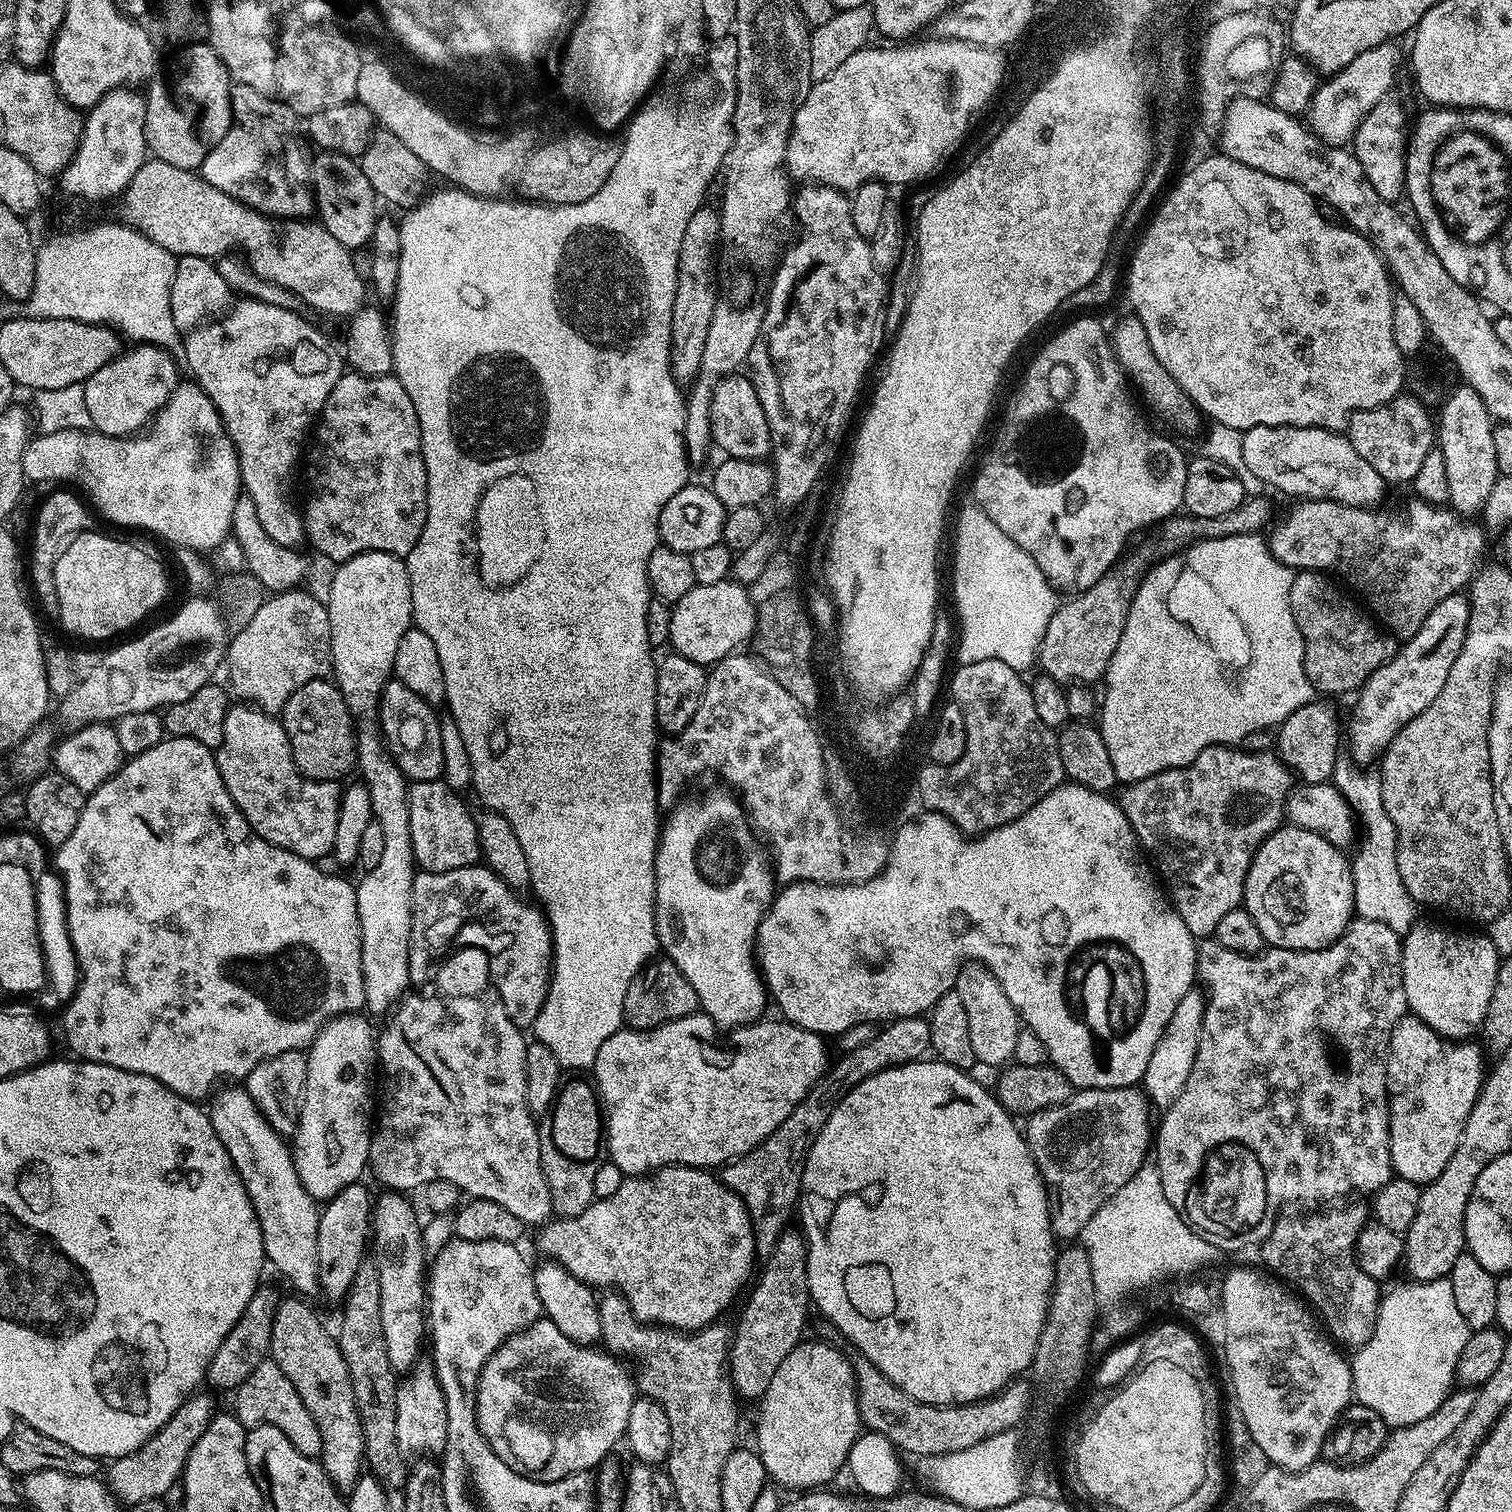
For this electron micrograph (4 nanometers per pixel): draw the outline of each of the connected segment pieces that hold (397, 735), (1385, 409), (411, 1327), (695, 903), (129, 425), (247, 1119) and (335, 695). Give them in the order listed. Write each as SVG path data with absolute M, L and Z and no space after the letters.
M389 679L380 694L378 727L386 750L409 781L439 780L443 777L442 735L439 734L438 712L433 705L414 694L401 680Z
M1411 394L1395 396L1388 404L1374 406L1370 410L1353 412L1348 419L1346 435L1348 441L1382 474L1382 478L1389 485L1411 485L1414 474L1422 467L1426 454L1434 450L1438 440L1438 428L1434 423L1434 416L1430 413L1429 405Z
M388 1194L375 1201L372 1209L371 1235L374 1237L374 1263L378 1270L378 1286L382 1286L382 1334L386 1337L386 1358L397 1374L407 1374L421 1363L420 1347L426 1344L426 1253L422 1220L416 1217L409 1197L404 1194Z
M723 791L708 792L701 800L685 799L683 802L677 803L667 813L666 819L663 821L660 839L656 845L656 936L660 939L663 955L672 960L674 966L678 966L678 970L682 970L682 974L686 974L686 980L690 982L690 986L694 986L694 994L698 994L700 1008L704 1015L711 1018L716 1023L717 1028L731 1030L755 1024L765 1015L764 1007L769 1007L770 1004L768 990L764 986L764 978L756 966L756 931L762 922L764 913L768 910L769 904L772 903L774 868L770 863L769 853L761 847L754 835L754 829L744 811L743 803L731 791Z
M147 342L129 348L106 362L102 370L94 370L83 383L92 428L103 436L134 436L147 429L178 383L173 353Z
M226 1086L220 1094L213 1095L210 1100L210 1115L212 1118L212 1125L214 1126L214 1134L218 1134L218 1142L222 1142L222 1146L226 1146L226 1154L230 1154L230 1162L234 1162L234 1166L238 1170L238 1174L242 1178L242 1182L246 1186L246 1194L250 1198L250 1202L254 1206L254 1212L258 1218L258 1224L262 1230L262 1246L264 1247L264 1255L266 1257L267 1263L272 1264L297 1288L297 1293L308 1294L304 1292L317 1292L321 1291L320 1287L320 1271L318 1270L318 1222L320 1221L321 1209L318 1207L318 1201L313 1198L311 1191L306 1187L306 1185L300 1180L300 1175L296 1169L296 1164L294 1161L294 1152L291 1147L288 1148L284 1145L283 1140L285 1140L281 1133L277 1132L275 1128L272 1127L272 1123L266 1119L265 1116L258 1110L258 1106L254 1102L254 1098L250 1098L247 1087L244 1086Z
M321 678L298 686L286 702L282 713L284 733L288 736L292 760L300 775L309 780L343 781L348 771L358 764L354 717L348 710L344 695L331 679Z

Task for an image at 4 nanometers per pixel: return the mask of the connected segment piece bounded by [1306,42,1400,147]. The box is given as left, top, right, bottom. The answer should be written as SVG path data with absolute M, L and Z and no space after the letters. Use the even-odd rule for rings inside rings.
M1389 42L1374 46L1370 50L1362 50L1362 54L1358 54L1358 58L1354 58L1354 62L1350 62L1350 66L1331 75L1325 79L1328 81L1325 83L1323 81L1317 87L1315 96L1311 100L1311 106L1306 113L1306 122L1316 136L1332 147L1345 147L1351 143L1353 137L1356 136L1358 126L1361 125L1362 118L1391 93L1389 90L1396 78L1396 67L1400 64L1400 52L1394 45L1395 43Z

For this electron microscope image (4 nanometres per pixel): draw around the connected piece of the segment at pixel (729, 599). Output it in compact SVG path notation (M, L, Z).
M731 578L709 585L695 584L682 598L671 605L671 651L705 666L717 664L722 658L733 655L756 633L757 603L745 585Z

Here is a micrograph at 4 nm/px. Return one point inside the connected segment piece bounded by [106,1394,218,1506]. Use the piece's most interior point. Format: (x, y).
(148, 1473)

